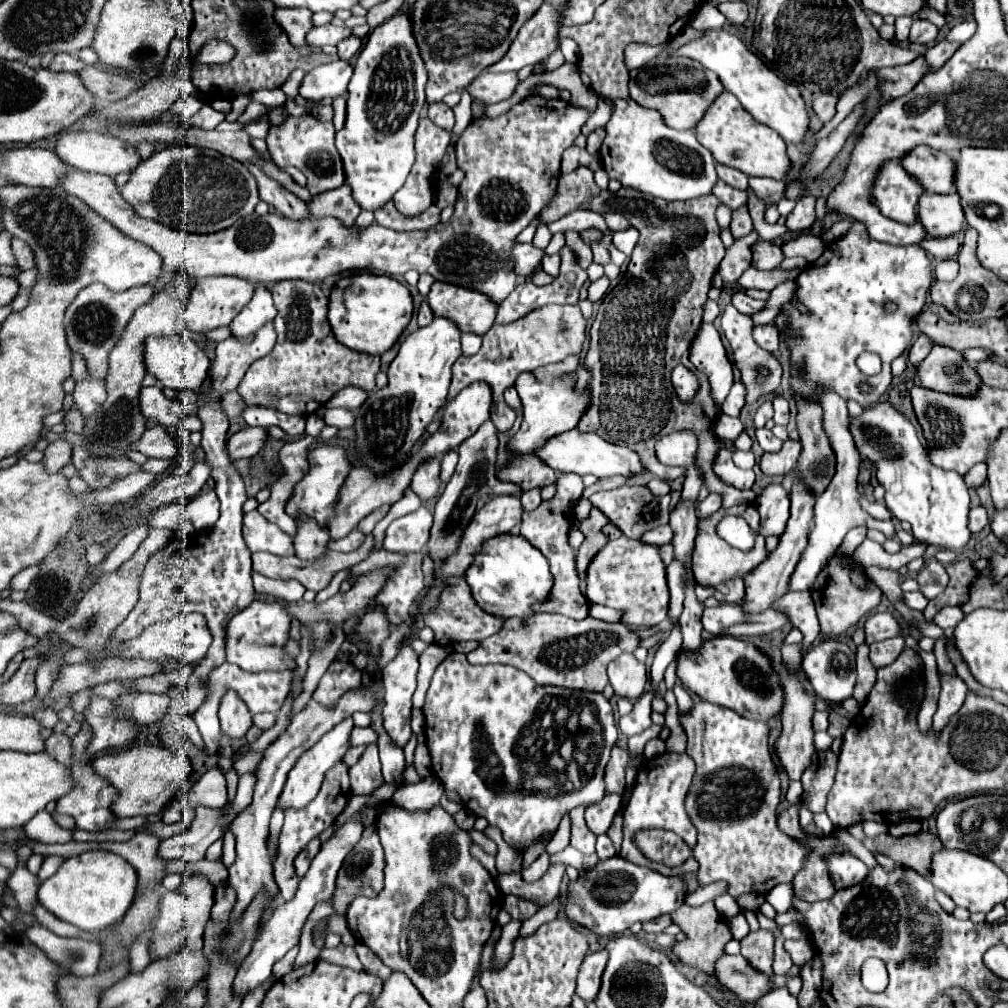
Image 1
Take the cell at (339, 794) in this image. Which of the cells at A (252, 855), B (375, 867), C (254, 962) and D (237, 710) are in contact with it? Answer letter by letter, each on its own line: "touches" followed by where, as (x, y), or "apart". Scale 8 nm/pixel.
A: touches (274, 879)
B: apart
C: touches (294, 894)
D: apart

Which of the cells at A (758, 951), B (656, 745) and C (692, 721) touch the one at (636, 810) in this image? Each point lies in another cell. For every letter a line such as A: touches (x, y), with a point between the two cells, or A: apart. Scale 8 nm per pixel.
A: apart
B: touches (655, 756)
C: touches (687, 795)

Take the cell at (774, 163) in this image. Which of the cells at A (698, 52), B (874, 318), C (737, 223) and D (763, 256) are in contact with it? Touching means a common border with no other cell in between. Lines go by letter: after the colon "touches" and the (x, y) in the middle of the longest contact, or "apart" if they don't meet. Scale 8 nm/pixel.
A: touches (755, 117)
B: apart
C: apart
D: apart

